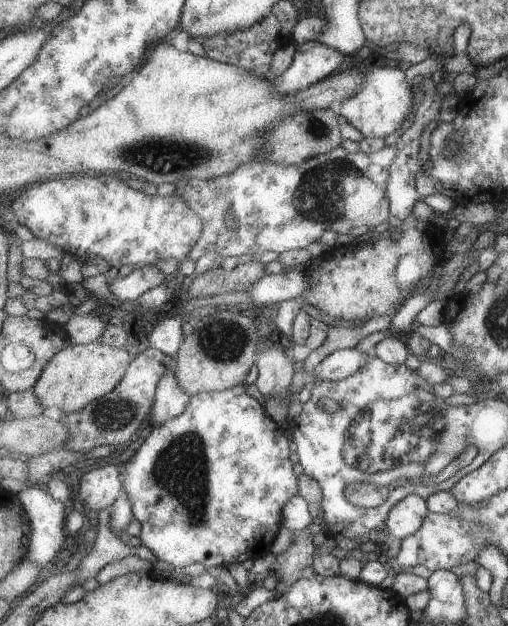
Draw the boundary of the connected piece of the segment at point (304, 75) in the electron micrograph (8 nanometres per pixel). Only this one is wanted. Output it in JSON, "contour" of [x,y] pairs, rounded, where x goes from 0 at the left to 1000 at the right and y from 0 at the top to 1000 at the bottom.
{"contour":[[[624,65],[583,73],[573,105],[553,121],[535,121],[537,141],[553,150],[608,141],[689,104],[689,91],[663,77]]]}

